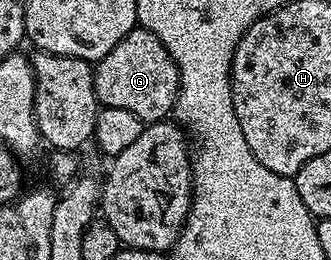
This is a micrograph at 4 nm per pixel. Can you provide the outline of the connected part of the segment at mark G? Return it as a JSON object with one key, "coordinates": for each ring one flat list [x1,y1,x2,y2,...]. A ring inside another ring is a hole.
{"coordinates":[[138,25,134,27,125,38,117,41,117,45,113,45,113,49,109,49,109,53,105,53,105,57,97,60,93,70,95,96,99,98,102,106,129,109,129,113,134,113,144,125,164,122,174,112,175,102,179,96,179,70,173,57,169,57,169,49,165,49,165,45,157,41,157,37,149,33,149,29]]}

